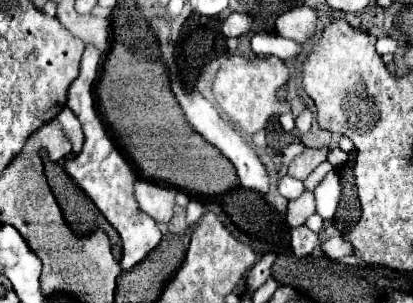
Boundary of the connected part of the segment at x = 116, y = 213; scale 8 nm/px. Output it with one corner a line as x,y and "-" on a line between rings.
92,44
86,46
86,50
82,54
82,62
80,62
80,74
68,88
66,106
76,114
76,118
82,124
84,146
82,146
82,152
74,160
66,162
66,172
88,194
88,198
98,206
98,210
106,216
106,220
120,234
120,238
122,238
120,266
122,266
122,270
130,270
140,260
144,260
150,250
154,250
158,246
162,234
160,234
156,222
138,208
138,204
134,200
134,184
136,184
138,176
132,170
132,166
126,162
126,158
118,152
118,148
110,140
102,120
96,114
92,84
94,84
94,80
98,76
100,60
102,60
100,52
96,52
96,48
92,48

